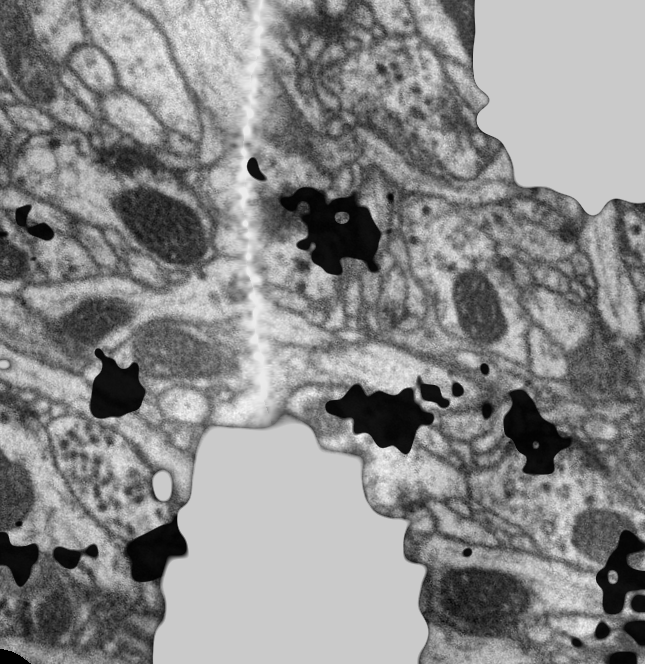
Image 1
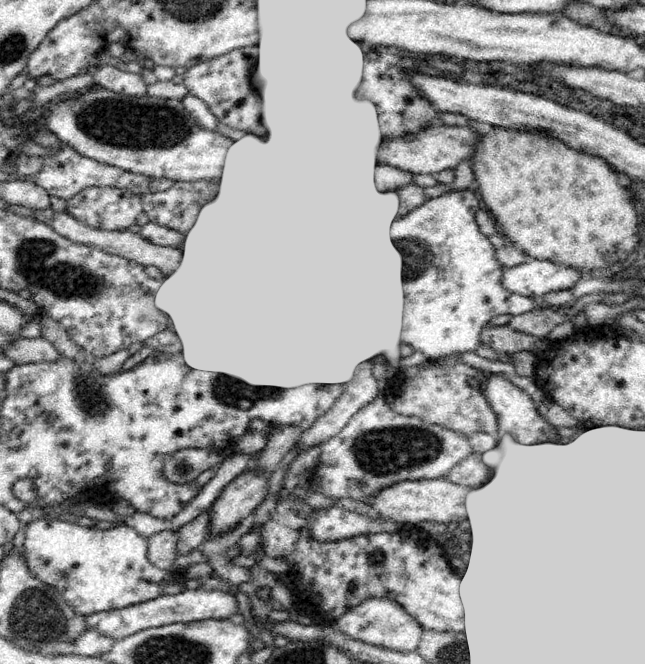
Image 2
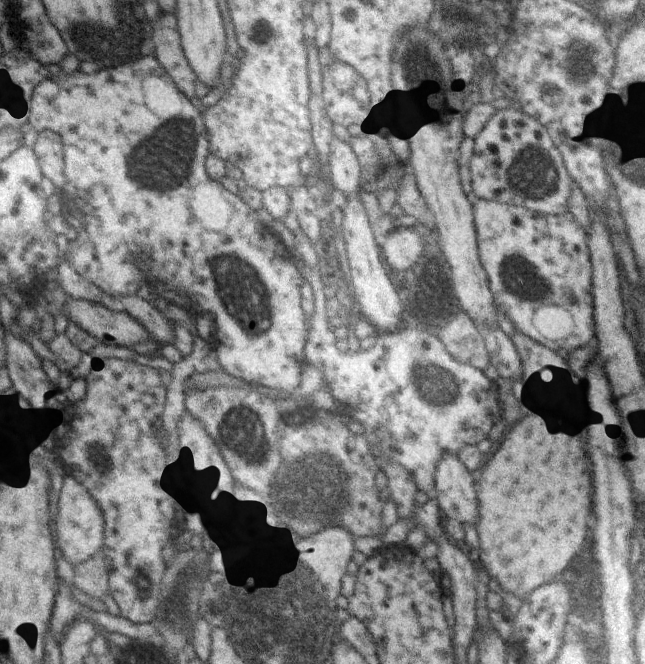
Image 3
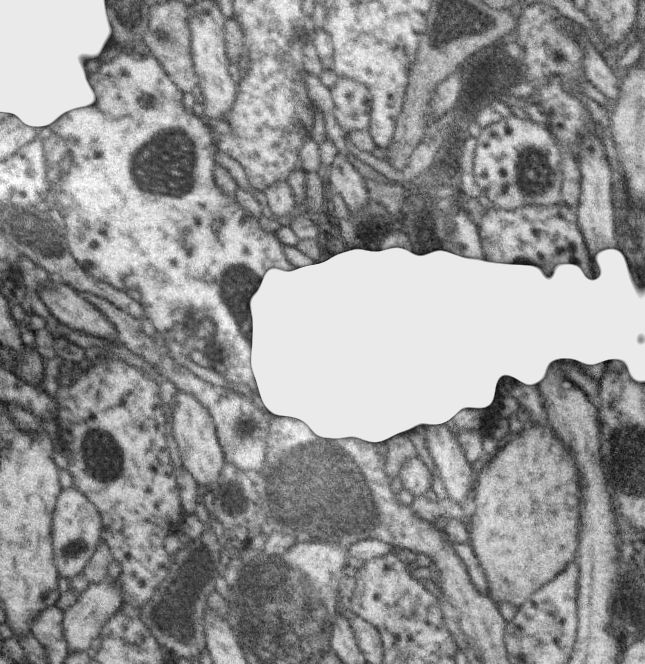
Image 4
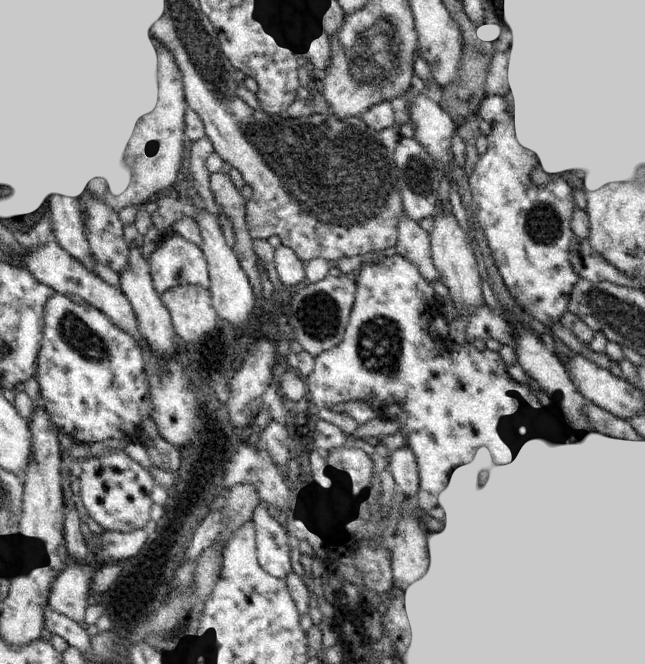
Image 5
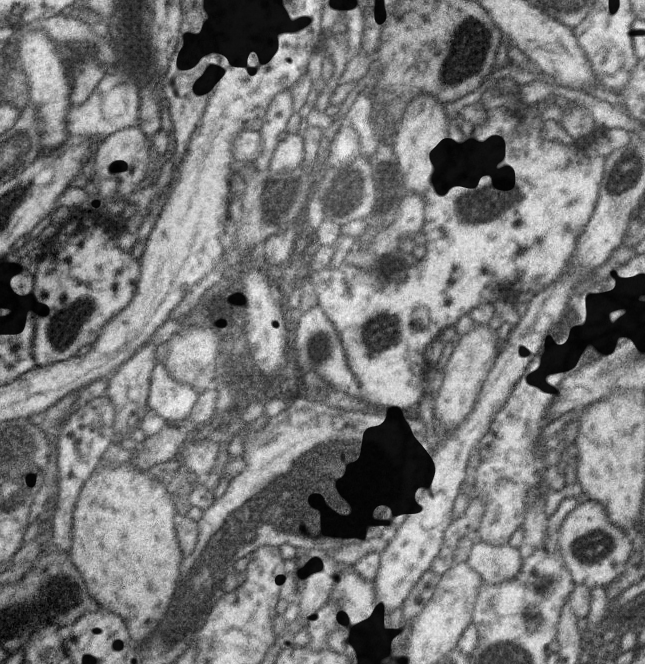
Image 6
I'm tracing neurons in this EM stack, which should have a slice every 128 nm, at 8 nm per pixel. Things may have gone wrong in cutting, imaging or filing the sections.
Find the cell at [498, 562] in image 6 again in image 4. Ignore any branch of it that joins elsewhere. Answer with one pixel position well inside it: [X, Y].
[83, 622]

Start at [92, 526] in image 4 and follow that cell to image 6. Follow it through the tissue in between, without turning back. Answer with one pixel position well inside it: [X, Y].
[596, 552]

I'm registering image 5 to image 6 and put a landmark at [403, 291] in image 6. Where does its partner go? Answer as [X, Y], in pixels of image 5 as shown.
[400, 377]

